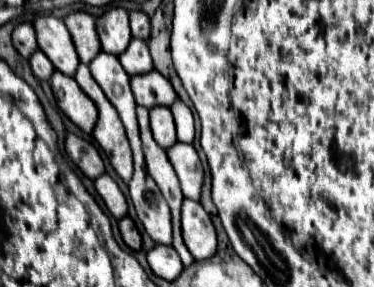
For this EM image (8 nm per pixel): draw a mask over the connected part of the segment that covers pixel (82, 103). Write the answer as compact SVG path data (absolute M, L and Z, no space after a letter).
M53 73L51 77L51 85L53 85L53 93L57 97L57 105L59 109L85 133L91 133L95 129L95 121L97 121L97 109L93 105L93 101L83 93L83 89L79 89L79 85L75 83L73 77L67 77L63 73Z

